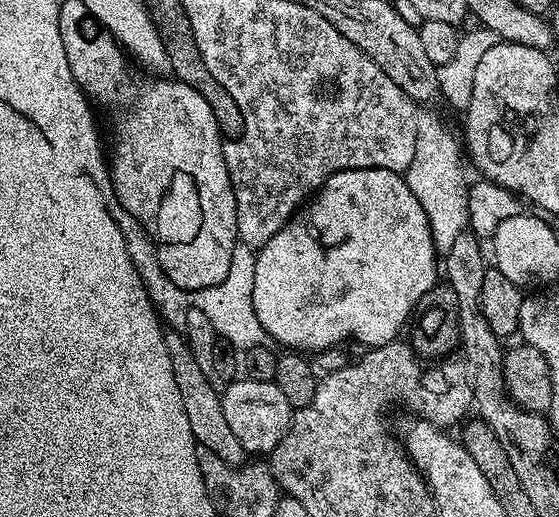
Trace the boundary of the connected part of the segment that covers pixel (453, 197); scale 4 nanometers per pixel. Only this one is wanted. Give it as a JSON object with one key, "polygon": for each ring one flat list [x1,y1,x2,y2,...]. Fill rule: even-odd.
{"polygon":[[422,112,415,127,415,156,403,174,407,187,419,199,423,211,427,213,433,242,438,254,451,251,455,239,469,229,469,208,467,199,471,189,465,182,465,165,463,149,455,138,449,134,445,121,437,113],[458,145,458,146,457,146],[461,157,462,161,461,162]]}

